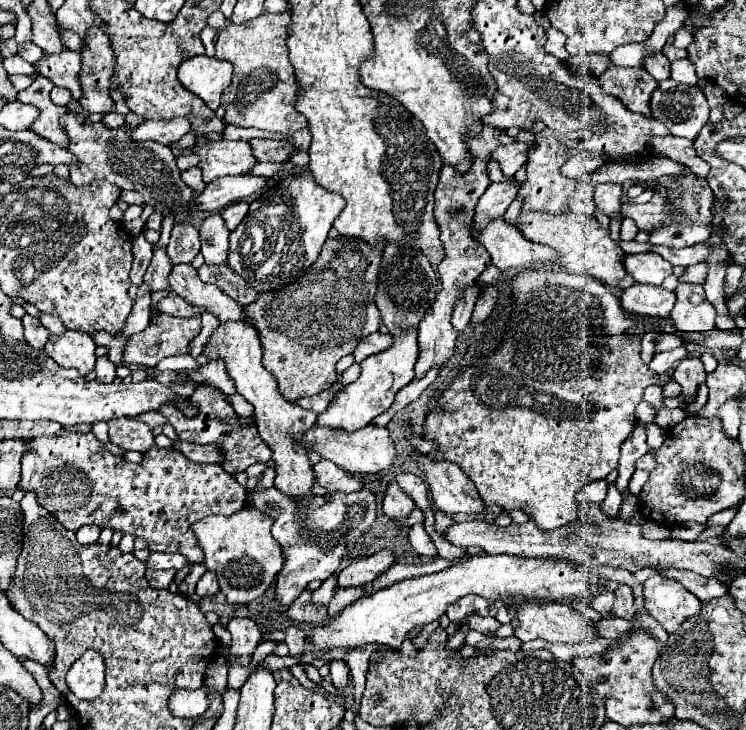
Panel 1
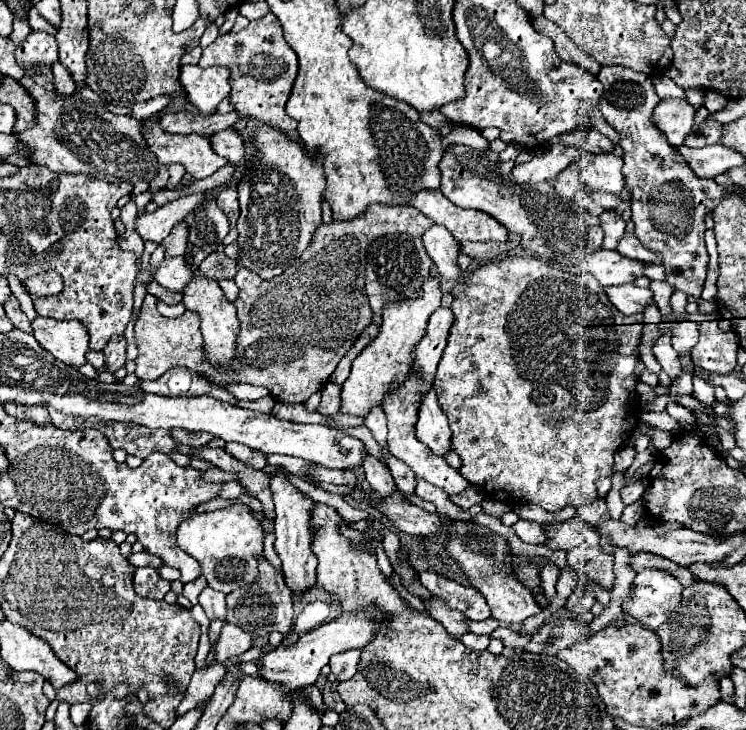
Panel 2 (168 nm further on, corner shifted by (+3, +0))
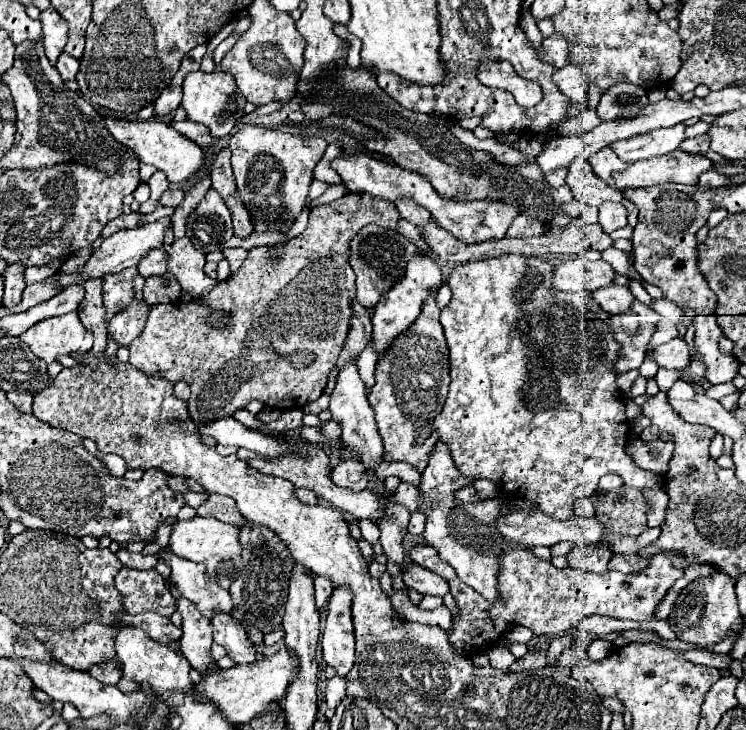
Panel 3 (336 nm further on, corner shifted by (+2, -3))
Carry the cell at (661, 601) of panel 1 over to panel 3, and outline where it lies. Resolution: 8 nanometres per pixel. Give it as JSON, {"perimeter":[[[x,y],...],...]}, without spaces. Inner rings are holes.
{"perimeter":[[[418,544],[408,550],[412,562],[442,576],[450,584],[450,594],[456,600],[458,614],[452,614],[452,628],[448,632],[450,646],[458,654],[474,654],[496,646],[506,632],[516,626],[530,628],[538,636],[558,636],[578,626],[584,616],[602,614],[610,618],[650,620],[652,612],[666,596],[668,588],[684,574],[682,568],[674,568],[668,556],[652,556],[648,566],[638,574],[604,572],[592,574],[578,568],[556,568],[550,560],[540,560],[530,548],[512,546],[502,550],[498,564],[498,600],[486,602],[478,592],[470,590],[450,568],[438,552],[428,544]]]}

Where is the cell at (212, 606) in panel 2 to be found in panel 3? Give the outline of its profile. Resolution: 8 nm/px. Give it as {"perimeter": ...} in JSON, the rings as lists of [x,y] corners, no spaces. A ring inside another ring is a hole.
{"perimeter":[[[216,614],[212,618],[214,642],[220,644],[234,664],[254,664],[256,650],[246,638],[244,628],[232,618],[232,614]]]}

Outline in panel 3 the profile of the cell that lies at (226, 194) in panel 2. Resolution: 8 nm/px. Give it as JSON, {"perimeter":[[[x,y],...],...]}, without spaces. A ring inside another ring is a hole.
{"perimeter":[[[222,148],[216,156],[216,160],[212,162],[212,188],[218,190],[218,194],[228,200],[234,192],[236,192],[236,184],[234,184],[234,176],[232,176],[232,166],[230,166],[230,148]]]}

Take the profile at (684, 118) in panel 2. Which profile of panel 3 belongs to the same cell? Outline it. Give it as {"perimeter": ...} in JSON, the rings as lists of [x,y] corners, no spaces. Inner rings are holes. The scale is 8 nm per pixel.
{"perimeter":[[[676,124],[672,128],[662,128],[644,136],[634,136],[630,140],[620,140],[612,144],[612,150],[618,154],[620,160],[632,164],[638,160],[648,160],[654,156],[662,156],[668,152],[678,150],[680,142],[684,140],[684,124]]]}

